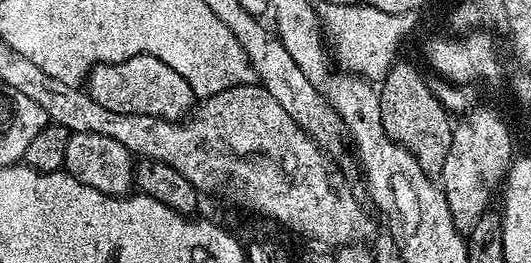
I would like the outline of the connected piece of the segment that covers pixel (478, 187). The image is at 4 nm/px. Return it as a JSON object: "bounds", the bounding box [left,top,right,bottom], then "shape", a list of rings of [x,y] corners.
{"bounds":[441,105,513,233],"shape":[[[476,105],[458,116],[451,132],[453,141],[449,145],[449,157],[445,157],[441,186],[445,201],[449,201],[449,213],[453,213],[453,225],[466,233],[477,225],[482,215],[488,214],[491,198],[494,195],[496,198],[507,178],[513,162],[512,128],[493,108]]]}

